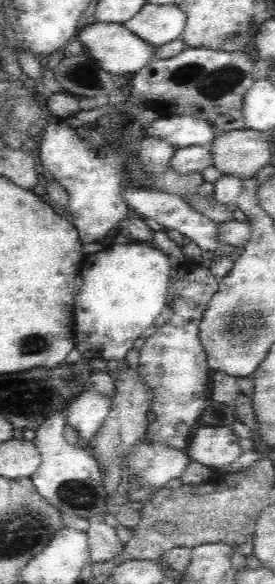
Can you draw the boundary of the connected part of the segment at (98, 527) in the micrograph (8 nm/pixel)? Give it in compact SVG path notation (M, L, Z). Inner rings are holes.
M104 513L87 517L89 527L85 530L88 537L88 556L90 563L103 563L113 559L123 549L116 529L104 523Z

